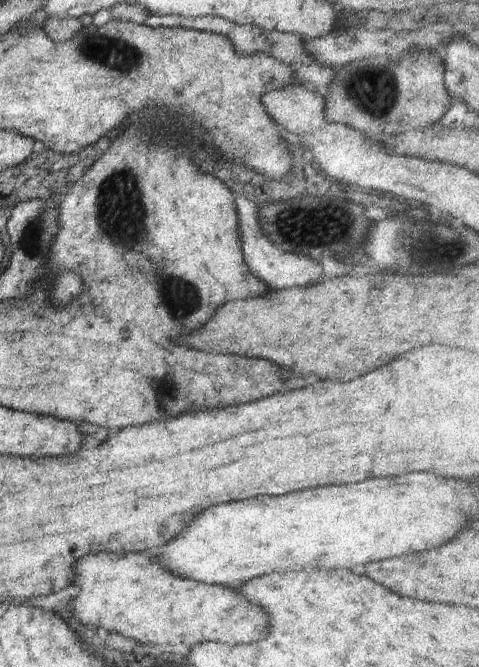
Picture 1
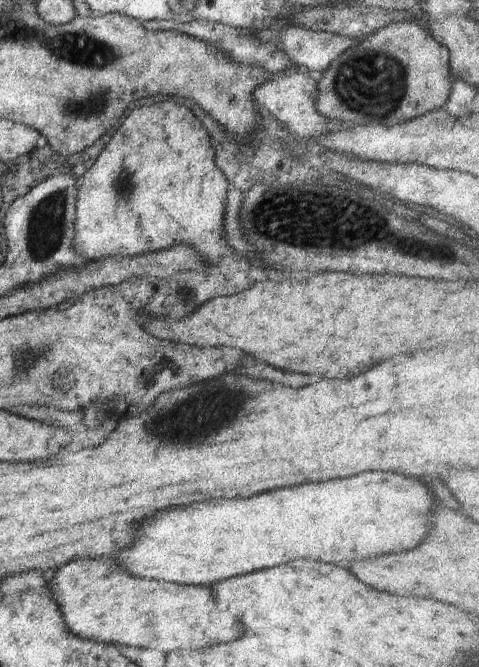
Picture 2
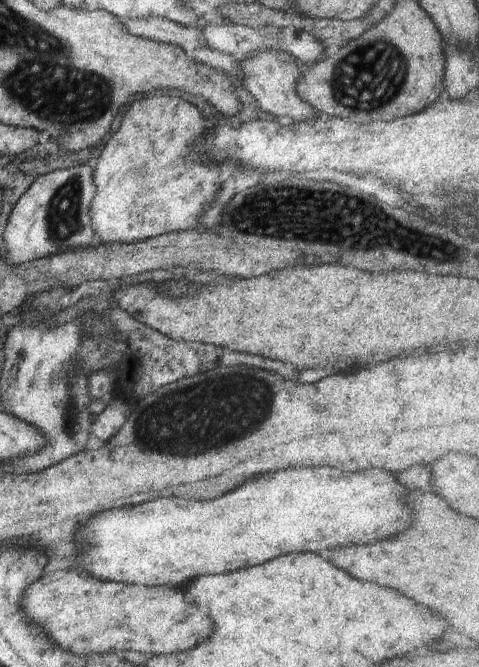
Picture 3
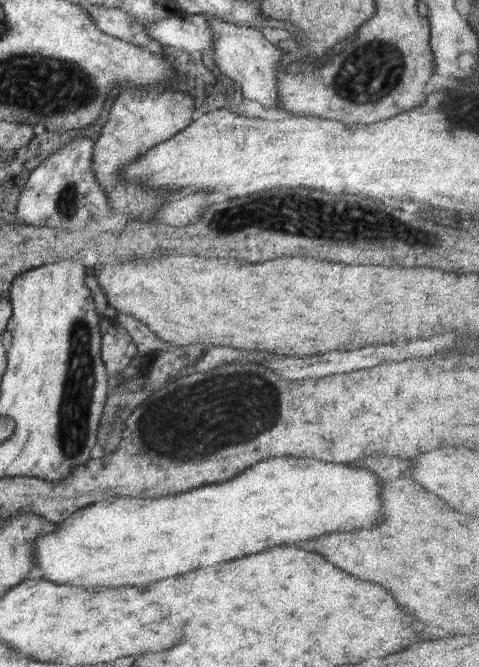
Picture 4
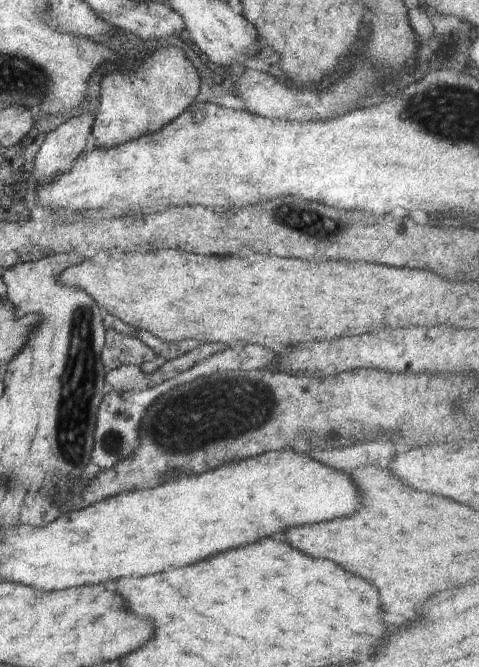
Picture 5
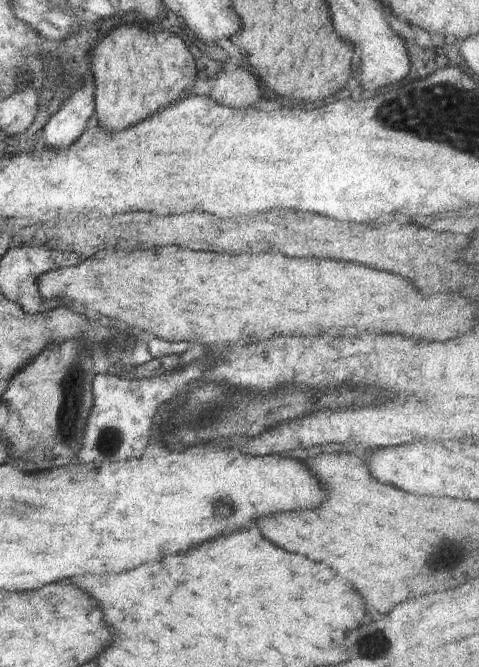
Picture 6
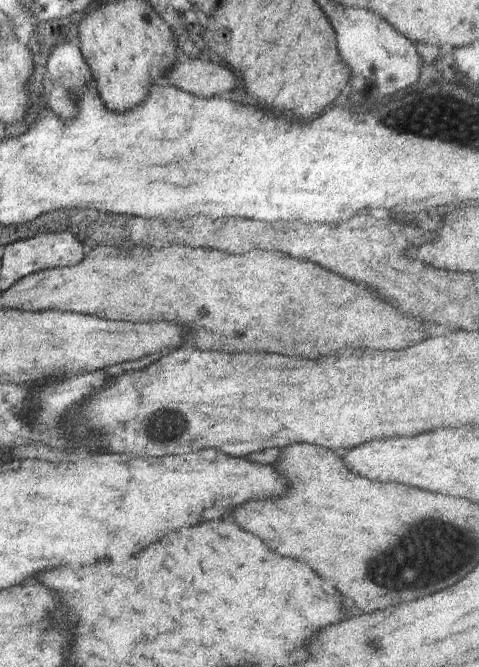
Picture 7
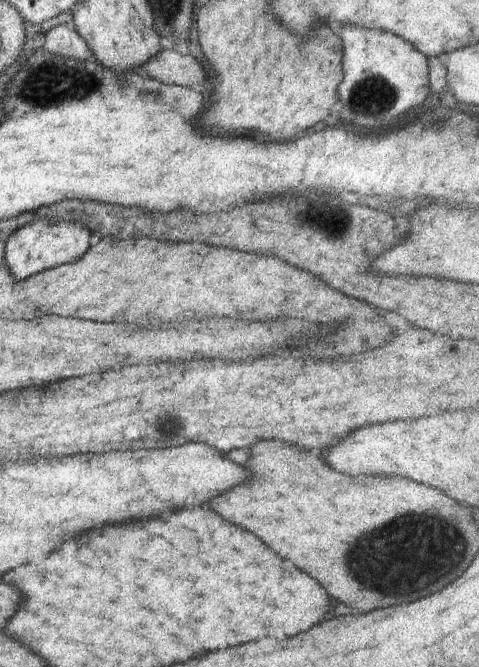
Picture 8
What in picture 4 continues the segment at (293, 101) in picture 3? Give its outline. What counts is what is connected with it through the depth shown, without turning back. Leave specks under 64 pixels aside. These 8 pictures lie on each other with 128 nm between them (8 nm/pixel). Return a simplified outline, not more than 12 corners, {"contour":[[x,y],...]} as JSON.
{"contour":[[214,16],[215,64],[247,100],[278,106],[284,50]]}

